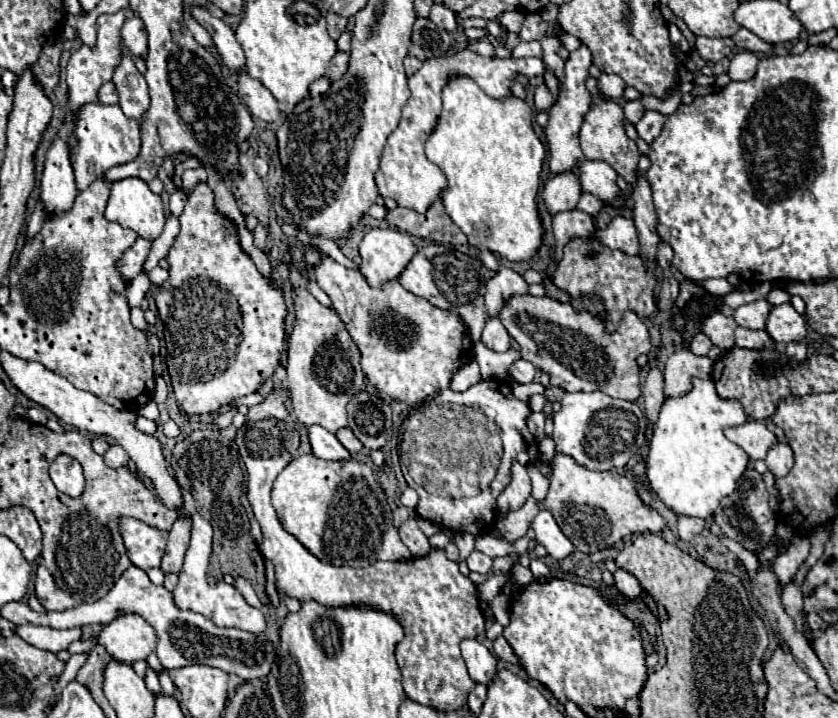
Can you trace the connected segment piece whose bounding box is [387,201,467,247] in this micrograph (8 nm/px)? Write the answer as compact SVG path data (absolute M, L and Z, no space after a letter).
M435 201L427 213L417 213L405 207L395 207L387 215L387 223L407 231L409 235L423 237L431 243L449 243L453 247L467 245L465 233L449 219L441 201Z

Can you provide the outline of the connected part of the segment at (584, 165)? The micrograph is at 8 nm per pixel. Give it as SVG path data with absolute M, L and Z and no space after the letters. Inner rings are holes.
M581 161L579 163L579 177L583 191L593 193L603 203L611 203L613 207L625 205L625 195L617 187L617 173L603 161Z

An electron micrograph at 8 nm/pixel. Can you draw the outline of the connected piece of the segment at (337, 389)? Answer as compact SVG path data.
M295 287L295 327L289 337L289 363L287 363L287 381L289 381L289 391L291 391L291 403L293 403L293 413L299 423L311 427L311 425L321 425L327 431L335 433L343 427L347 427L347 403L349 399L365 385L365 375L361 371L361 353L347 333L345 325L341 323L339 315L333 309L323 307L307 289Z

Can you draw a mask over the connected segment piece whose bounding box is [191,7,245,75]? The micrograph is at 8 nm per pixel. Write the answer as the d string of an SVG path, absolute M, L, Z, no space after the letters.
M191 7L191 15L211 33L215 51L219 53L219 57L223 59L223 63L229 67L229 71L233 75L239 75L241 71L245 71L245 55L243 55L241 45L235 39L233 29L225 21L213 17L203 7Z

